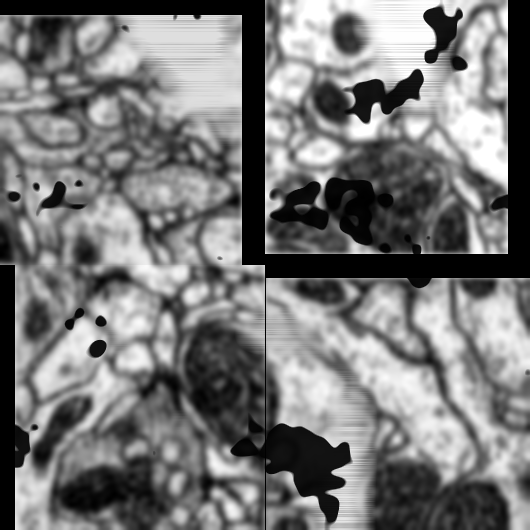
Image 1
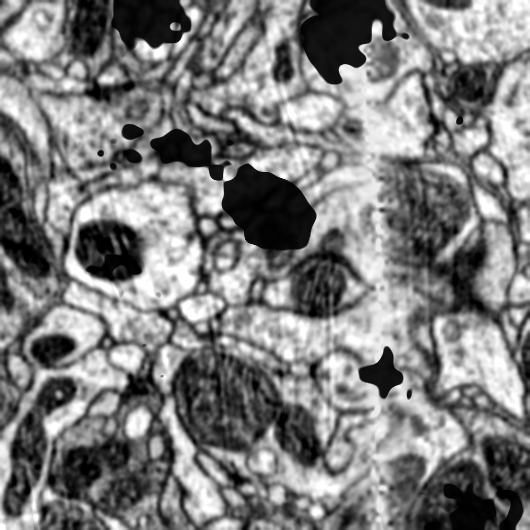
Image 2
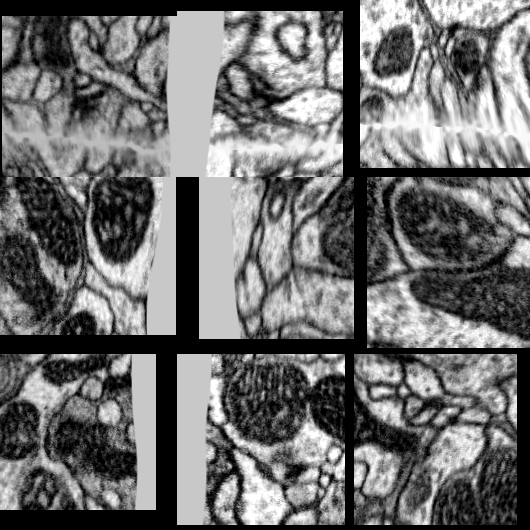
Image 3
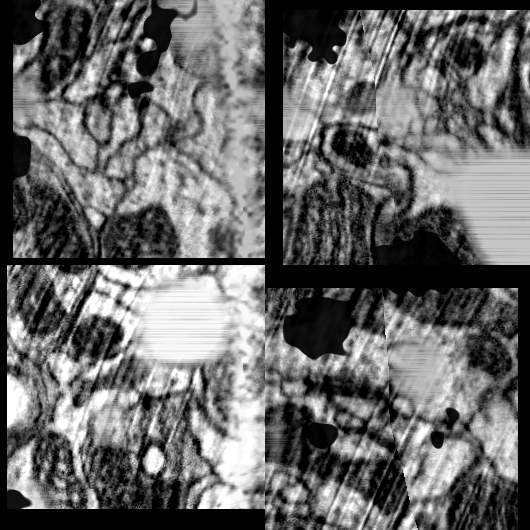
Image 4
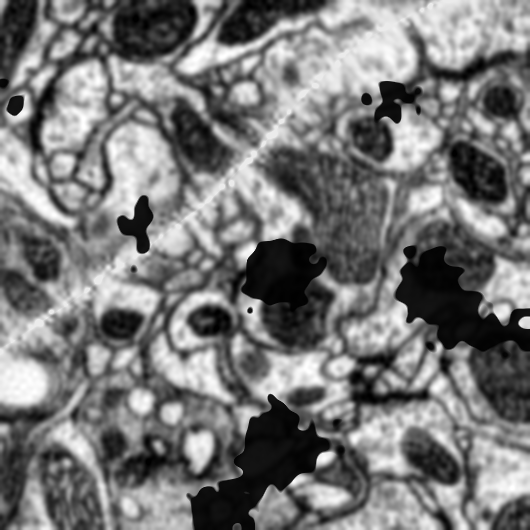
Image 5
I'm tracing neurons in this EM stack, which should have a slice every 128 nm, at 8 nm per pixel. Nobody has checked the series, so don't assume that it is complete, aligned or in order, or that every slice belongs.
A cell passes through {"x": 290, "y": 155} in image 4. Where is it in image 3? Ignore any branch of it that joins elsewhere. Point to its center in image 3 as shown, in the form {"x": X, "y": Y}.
{"x": 267, "y": 129}

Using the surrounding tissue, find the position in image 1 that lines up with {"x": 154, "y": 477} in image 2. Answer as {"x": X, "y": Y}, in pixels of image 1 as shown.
{"x": 196, "y": 490}

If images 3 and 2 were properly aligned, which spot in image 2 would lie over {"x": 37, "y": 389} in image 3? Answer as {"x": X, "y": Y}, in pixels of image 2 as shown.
{"x": 46, "y": 415}

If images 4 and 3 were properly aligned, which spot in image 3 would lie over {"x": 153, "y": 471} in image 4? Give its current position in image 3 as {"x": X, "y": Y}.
{"x": 118, "y": 441}

